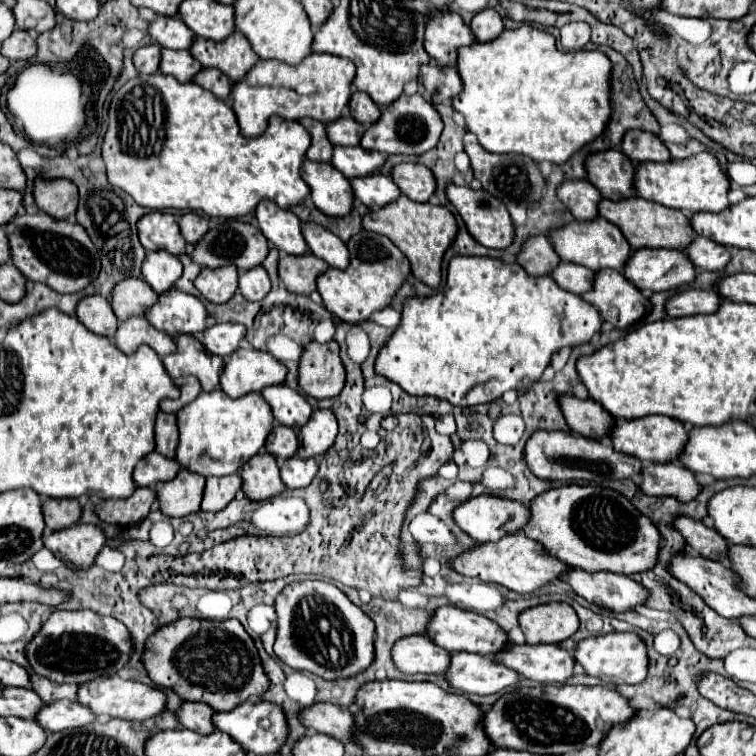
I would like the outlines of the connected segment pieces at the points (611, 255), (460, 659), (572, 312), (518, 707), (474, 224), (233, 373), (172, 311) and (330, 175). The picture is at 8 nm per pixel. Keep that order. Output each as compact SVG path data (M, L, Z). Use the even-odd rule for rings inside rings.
M597 217L597 219L585 221L585 223L583 221L571 221L571 223L567 223L561 229L551 233L551 243L553 243L557 255L561 257L561 261L583 265L583 267L587 267L587 269L591 269L595 273L601 271L601 269L621 271L625 267L627 259L631 257L629 241L605 217Z
M451 653L451 665L447 671L447 681L461 693L493 695L505 687L517 685L521 675L517 671L493 663L491 657L473 653Z
M457 255L449 263L447 287L441 293L437 293L435 297L425 297L425 299L415 297L415 299L409 299L403 305L401 323L395 329L395 333L391 335L391 339L385 343L385 347L381 349L381 353L377 357L377 363L375 363L377 365L375 371L379 375L387 377L389 381L397 383L399 387L403 387L411 395L417 395L417 397L433 395L437 399L447 399L457 407L473 407L473 405L479 405L479 403L491 403L491 401L499 399L509 389L515 389L515 391L523 389L523 379L529 379L531 383L535 383L543 375L543 371L551 365L551 357L557 351L561 351L563 347L573 349L581 343L587 343L589 339L593 339L595 335L601 333L601 325L603 325L603 319L601 319L601 315L597 315L597 309L593 305L585 303L585 299L581 299L575 293L563 291L551 277L533 277L517 263L503 263L503 261L491 259L491 257L463 257L463 255Z
M545 685L541 693L521 687L505 693L489 713L485 713L483 729L499 749L531 751L541 755L565 755L575 749L599 745L609 727L627 723L637 709L615 687L583 687L583 685Z
M449 185L447 191L449 191L447 197L453 203L453 207L457 209L457 213L463 217L463 221L467 225L467 231L481 245L491 247L491 249L505 249L505 247L509 247L513 243L513 239L515 239L515 227L513 227L513 221L511 221L511 215L507 211L507 207L499 199L495 199L489 193L473 191L469 187L457 187L457 185Z
M253 347L237 349L225 361L221 389L237 399L247 393L261 393L265 387L281 385L287 377L287 367L267 351Z
M173 287L159 295L159 301L147 309L145 317L153 327L171 337L179 337L183 333L199 337L209 327L211 315L201 299Z
M305 159L301 167L305 183L311 187L311 199L319 211L329 217L345 217L353 209L353 187L331 163Z

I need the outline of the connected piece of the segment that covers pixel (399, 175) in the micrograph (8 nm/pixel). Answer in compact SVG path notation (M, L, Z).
M401 163L393 169L391 179L395 185L413 201L429 201L429 197L435 193L433 175L427 167L415 165L415 163Z

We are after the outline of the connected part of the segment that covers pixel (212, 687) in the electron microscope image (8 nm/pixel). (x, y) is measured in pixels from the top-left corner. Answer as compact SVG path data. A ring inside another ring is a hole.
M181 617L161 627L155 635L149 637L143 663L153 683L177 691L177 695L181 695L185 701L203 701L211 705L215 711L233 711L243 701L261 699L261 695L269 689L269 677L263 671L257 647L237 619L209 621L209 619Z

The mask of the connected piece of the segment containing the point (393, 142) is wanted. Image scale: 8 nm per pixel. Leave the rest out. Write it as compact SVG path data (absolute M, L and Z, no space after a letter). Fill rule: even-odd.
M419 93L417 95L401 95L401 99L391 103L381 113L381 119L377 123L367 127L367 131L361 139L361 147L377 149L385 155L393 155L393 153L421 155L437 145L441 131L443 131L443 123L441 123L441 117L437 115L437 109L433 107L433 103L425 101Z

